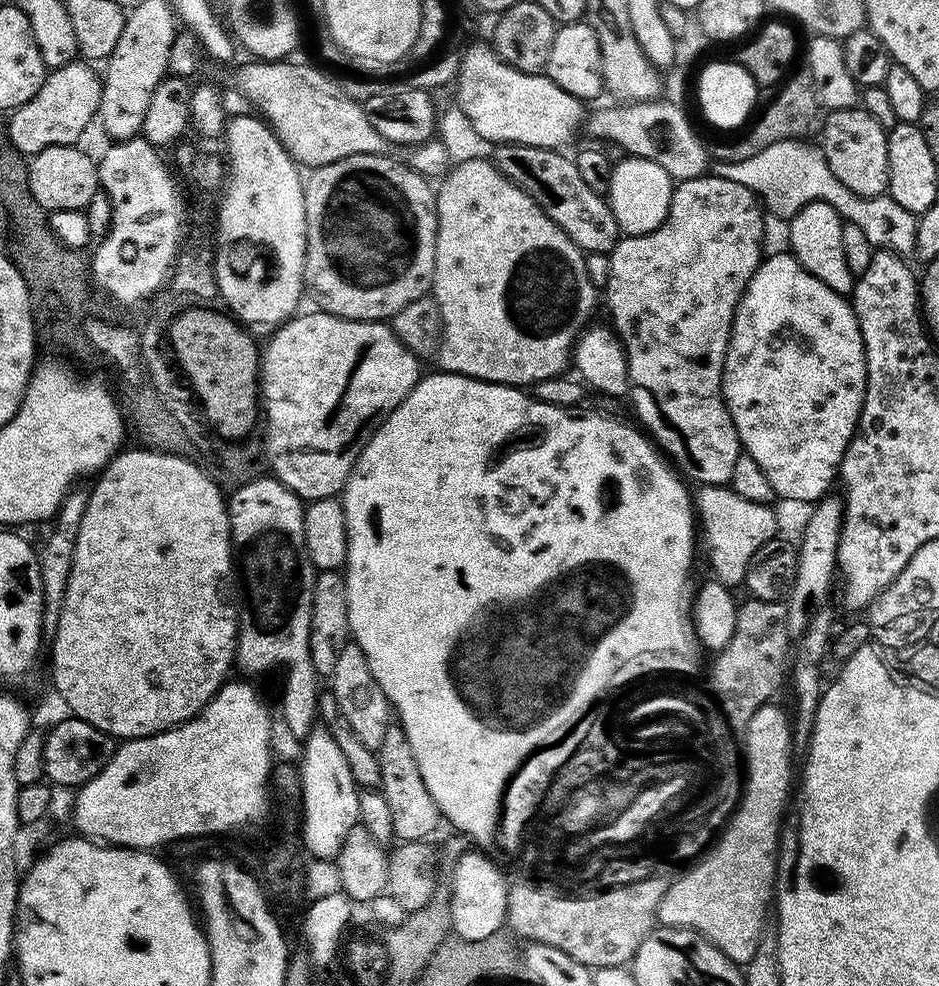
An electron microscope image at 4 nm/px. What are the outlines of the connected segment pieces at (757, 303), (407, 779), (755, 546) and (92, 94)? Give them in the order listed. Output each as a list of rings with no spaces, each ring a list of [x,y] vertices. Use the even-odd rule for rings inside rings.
[[[787,251],[784,252],[778,253],[777,256],[765,255],[746,286],[744,297],[736,308],[736,317],[732,323],[732,336],[728,339],[728,353],[724,355],[724,373],[720,383],[720,392],[724,396],[724,405],[728,407],[730,418],[738,430],[741,449],[747,456],[754,458],[754,462],[758,462],[762,474],[766,474],[770,482],[773,493],[784,500],[819,502],[829,495],[831,488],[828,487],[831,486],[832,480],[834,484],[837,479],[838,469],[848,449],[848,443],[856,433],[856,423],[864,405],[864,395],[868,385],[866,350],[862,342],[862,330],[858,326],[858,318],[854,314],[851,303],[841,293],[830,290],[830,286],[818,282],[818,278],[814,278],[814,274],[810,274],[802,267],[795,256]]]
[[[389,723],[386,738],[382,738],[382,746],[378,749],[378,766],[380,767],[380,783],[378,791],[384,796],[390,808],[390,819],[393,823],[395,839],[428,840],[439,830],[442,817],[438,802],[430,798],[430,790],[426,790],[426,782],[422,782],[422,774],[418,770],[418,762],[414,758],[414,750],[410,747],[410,738],[406,738],[406,730],[399,723]]]
[[[704,486],[699,491],[700,497],[695,497],[694,508],[698,513],[703,543],[704,540],[708,543],[708,560],[712,563],[713,572],[711,575],[725,587],[739,589],[746,578],[750,558],[754,558],[754,554],[758,554],[758,549],[766,546],[766,542],[777,539],[776,512],[768,504],[742,498],[731,486]]]
[[[73,62],[51,69],[30,102],[7,117],[8,137],[14,147],[31,158],[50,146],[76,144],[79,136],[97,119],[100,110],[101,77],[88,62]]]

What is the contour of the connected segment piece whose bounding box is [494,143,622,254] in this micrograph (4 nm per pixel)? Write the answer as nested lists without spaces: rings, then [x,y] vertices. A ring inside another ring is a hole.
[[[501,143],[500,148],[494,155],[494,163],[502,174],[506,174],[515,184],[518,184],[530,198],[540,203],[541,210],[567,234],[578,247],[583,248],[585,253],[611,253],[612,248],[622,239],[622,233],[618,222],[614,218],[612,208],[607,199],[601,193],[596,192],[590,186],[586,186],[582,174],[578,174],[578,166],[571,155],[563,156],[563,151],[555,148],[535,148],[525,144]]]

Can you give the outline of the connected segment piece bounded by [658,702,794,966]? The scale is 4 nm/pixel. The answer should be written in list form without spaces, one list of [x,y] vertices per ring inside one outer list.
[[[769,702],[759,708],[742,733],[742,746],[748,751],[752,780],[748,780],[748,800],[744,800],[736,824],[732,824],[720,848],[716,848],[692,876],[684,876],[680,884],[666,890],[658,913],[661,925],[669,929],[691,928],[705,940],[711,940],[736,966],[747,966],[758,951],[756,939],[764,924],[764,911],[767,908],[769,911],[774,896],[772,879],[776,876],[780,819],[792,788],[793,729],[789,713],[774,705]]]

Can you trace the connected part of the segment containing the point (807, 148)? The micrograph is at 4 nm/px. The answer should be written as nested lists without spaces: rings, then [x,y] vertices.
[[[783,139],[742,160],[715,161],[711,173],[730,182],[738,182],[750,189],[761,200],[765,211],[771,216],[792,219],[811,201],[826,201],[838,210],[842,220],[861,227],[874,248],[884,250],[911,249],[916,235],[916,220],[892,196],[860,196],[847,189],[834,177],[826,162],[821,145],[803,139]]]

